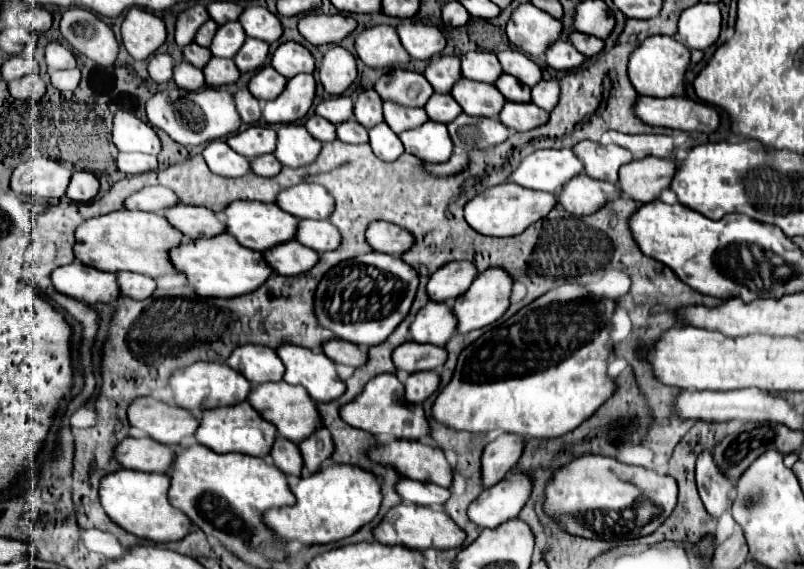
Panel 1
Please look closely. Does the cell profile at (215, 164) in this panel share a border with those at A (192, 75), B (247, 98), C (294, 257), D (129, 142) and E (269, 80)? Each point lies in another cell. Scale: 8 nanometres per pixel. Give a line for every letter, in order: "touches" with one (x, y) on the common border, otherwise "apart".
A: apart
B: apart
C: apart
D: apart
E: apart

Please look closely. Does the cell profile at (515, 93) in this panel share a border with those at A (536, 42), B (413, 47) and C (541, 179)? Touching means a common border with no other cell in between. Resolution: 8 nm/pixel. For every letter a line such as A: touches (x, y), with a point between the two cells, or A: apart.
A: apart
B: apart
C: apart

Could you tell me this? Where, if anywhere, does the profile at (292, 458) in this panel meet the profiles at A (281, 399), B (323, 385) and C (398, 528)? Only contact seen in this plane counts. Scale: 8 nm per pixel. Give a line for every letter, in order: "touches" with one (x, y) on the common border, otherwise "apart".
A: touches (288, 439)
B: apart
C: apart

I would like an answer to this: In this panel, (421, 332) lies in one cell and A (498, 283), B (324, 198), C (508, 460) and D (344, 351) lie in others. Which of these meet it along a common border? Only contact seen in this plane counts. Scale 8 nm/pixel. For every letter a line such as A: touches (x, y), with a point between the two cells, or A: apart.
A: touches (454, 317)
B: apart
C: apart
D: apart

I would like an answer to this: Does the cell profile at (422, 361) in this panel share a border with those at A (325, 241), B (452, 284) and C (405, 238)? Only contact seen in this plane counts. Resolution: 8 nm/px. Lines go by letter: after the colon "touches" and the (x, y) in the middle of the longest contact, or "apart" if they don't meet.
A: apart
B: apart
C: apart

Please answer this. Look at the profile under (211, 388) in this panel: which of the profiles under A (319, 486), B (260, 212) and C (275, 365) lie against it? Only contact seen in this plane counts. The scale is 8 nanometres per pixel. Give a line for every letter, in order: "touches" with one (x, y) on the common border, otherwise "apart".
A: apart
B: apart
C: touches (240, 373)

